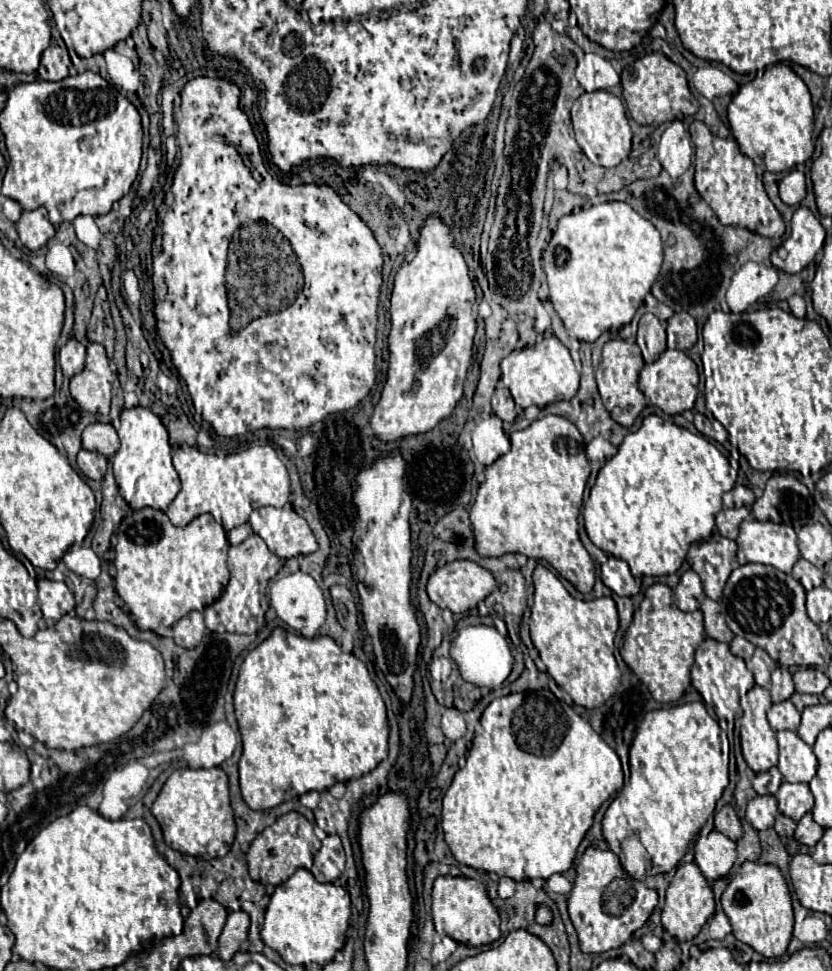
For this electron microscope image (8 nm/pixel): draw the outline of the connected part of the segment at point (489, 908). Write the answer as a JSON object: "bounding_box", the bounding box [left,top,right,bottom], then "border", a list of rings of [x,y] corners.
{"bounding_box":[431,877,501,947],"border":[[[437,877],[433,885],[433,907],[431,907],[433,923],[437,933],[441,935],[441,929],[447,937],[453,937],[457,943],[479,947],[479,945],[489,945],[501,937],[501,919],[491,903],[485,885],[481,881],[469,879],[469,877]]]}

